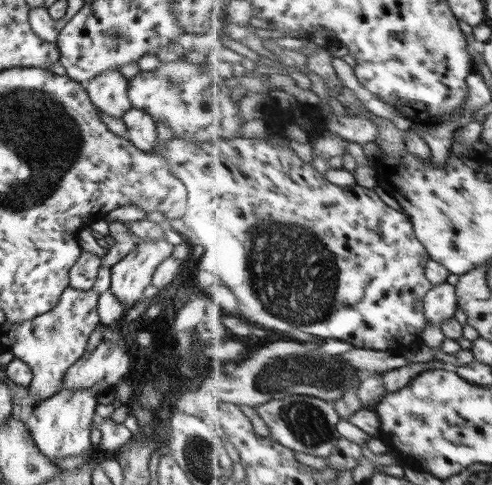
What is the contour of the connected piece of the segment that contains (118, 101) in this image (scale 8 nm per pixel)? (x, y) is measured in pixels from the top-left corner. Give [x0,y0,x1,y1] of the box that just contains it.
[85,70,133,118]

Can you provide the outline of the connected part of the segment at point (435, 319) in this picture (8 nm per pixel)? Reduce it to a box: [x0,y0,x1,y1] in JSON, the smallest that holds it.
[425,283,459,328]

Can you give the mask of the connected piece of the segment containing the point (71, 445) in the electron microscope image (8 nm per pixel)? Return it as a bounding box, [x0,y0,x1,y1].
[24,390,99,461]

